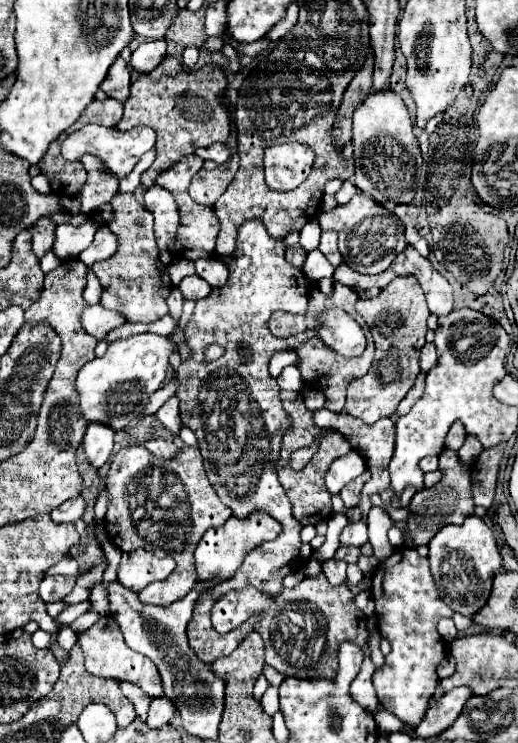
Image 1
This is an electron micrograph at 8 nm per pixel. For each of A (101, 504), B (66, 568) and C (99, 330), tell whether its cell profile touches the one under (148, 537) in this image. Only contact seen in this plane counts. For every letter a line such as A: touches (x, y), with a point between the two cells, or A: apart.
A: touches (108, 503)
B: apart
C: apart

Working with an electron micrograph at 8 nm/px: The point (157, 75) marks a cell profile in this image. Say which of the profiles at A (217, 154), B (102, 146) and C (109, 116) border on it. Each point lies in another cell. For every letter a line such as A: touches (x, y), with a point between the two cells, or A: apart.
A: touches (208, 145)
B: touches (141, 125)
C: touches (121, 116)

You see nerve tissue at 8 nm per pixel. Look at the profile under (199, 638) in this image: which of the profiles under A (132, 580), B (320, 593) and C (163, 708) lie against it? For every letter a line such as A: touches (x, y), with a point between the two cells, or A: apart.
A: apart
B: touches (235, 627)
C: apart

